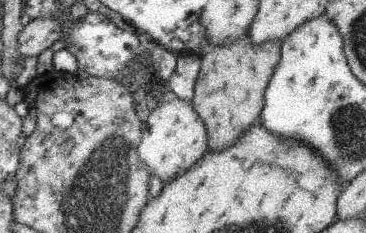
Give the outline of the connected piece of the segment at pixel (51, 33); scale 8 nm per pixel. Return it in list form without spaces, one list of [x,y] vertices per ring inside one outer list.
[[[33,18],[19,32],[17,36],[17,52],[19,60],[16,62],[21,69],[22,61],[27,56],[37,56],[47,49],[55,40],[59,40],[61,24],[55,18]]]

